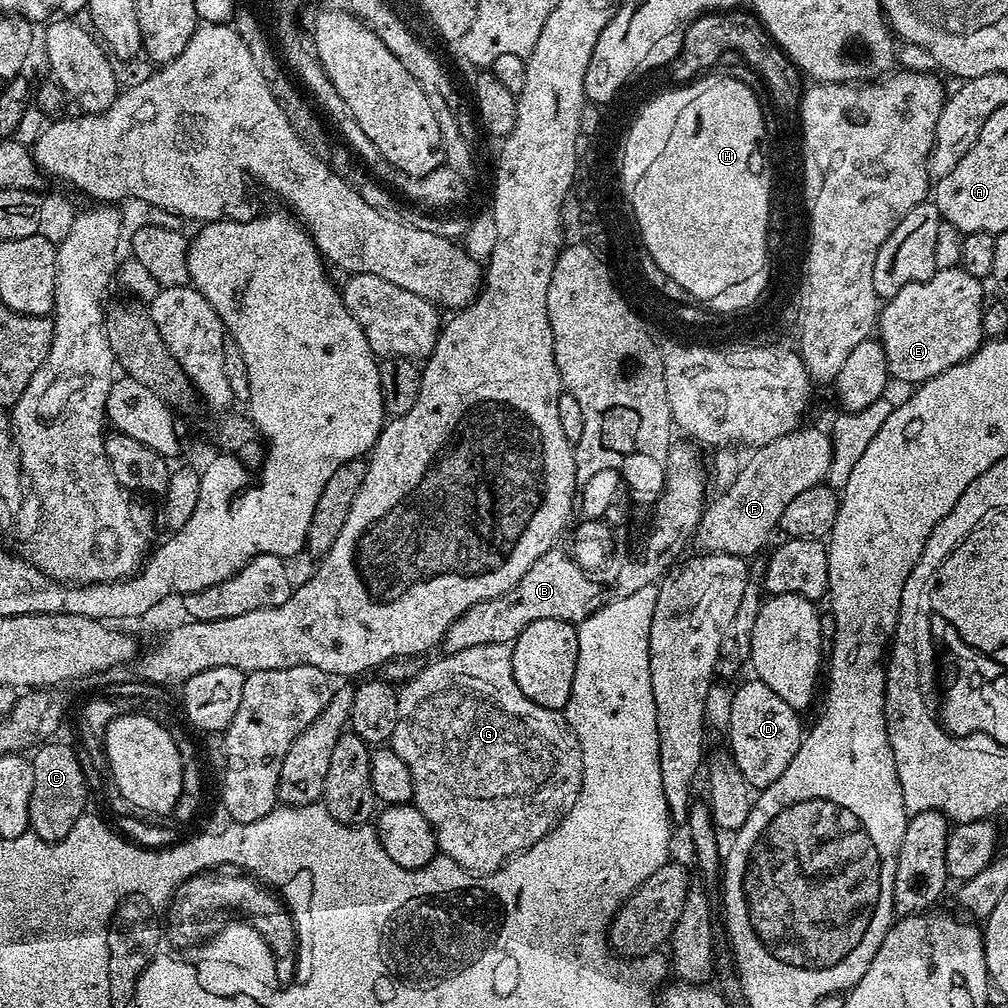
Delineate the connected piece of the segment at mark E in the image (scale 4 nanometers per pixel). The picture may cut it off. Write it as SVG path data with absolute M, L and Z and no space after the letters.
M959 266L941 268L926 282L902 286L886 301L878 313L878 339L886 350L889 377L919 386L972 357L986 339L982 326L984 287Z

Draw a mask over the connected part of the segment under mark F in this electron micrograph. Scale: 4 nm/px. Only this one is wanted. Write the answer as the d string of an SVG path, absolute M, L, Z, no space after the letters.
M801 426L797 428L796 431L786 434L782 438L774 438L774 442L770 442L766 446L755 449L751 455L752 457L750 457L748 461L745 459L743 463L741 463L740 472L734 478L734 482L727 485L727 487L721 491L724 493L722 493L713 504L711 501L711 503L705 507L702 518L700 519L700 525L698 525L694 533L694 544L697 544L697 546L700 547L697 549L703 550L705 553L725 552L728 555L751 558L750 556L754 555L755 552L771 538L772 531L775 533L777 529L779 529L782 510L786 510L786 505L798 494L802 494L802 490L810 490L810 486L825 483L828 471L830 470L830 462L832 461L832 437L827 431L825 431L825 429L823 432L820 428L807 428L807 426Z

